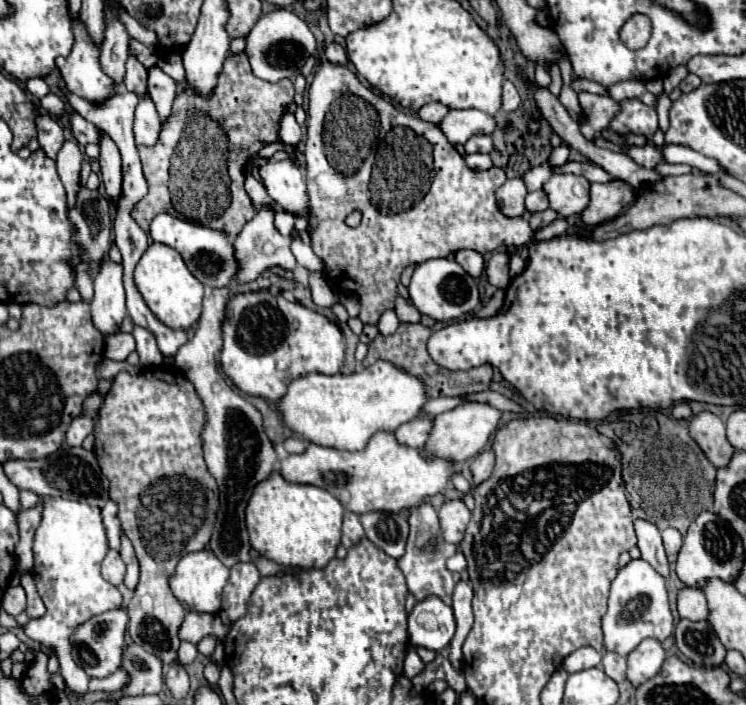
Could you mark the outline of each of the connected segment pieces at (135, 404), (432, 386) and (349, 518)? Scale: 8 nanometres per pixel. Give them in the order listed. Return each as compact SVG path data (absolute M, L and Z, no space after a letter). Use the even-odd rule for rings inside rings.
M148 369L132 377L122 371L112 379L112 387L104 397L100 419L94 429L94 453L102 473L110 479L110 499L118 505L118 519L124 533L134 543L140 561L140 581L134 597L126 607L128 633L134 643L156 655L162 663L174 663L180 645L178 627L184 621L186 609L178 603L168 587L168 579L180 561L180 553L202 551L212 535L212 525L218 513L218 485L208 473L204 451L200 445L200 429L204 429L204 405L196 397L192 383L162 369ZM156 377L170 377L170 383Z
M402 323L398 327L398 331L394 335L378 335L370 345L368 345L368 355L364 359L364 367L376 363L376 361L388 361L392 365L396 365L398 369L404 369L406 373L418 377L420 381L424 381L424 389L428 393L428 397L460 397L460 395L468 395L468 393L480 393L486 391L492 379L492 365L480 365L468 373L454 373L450 369L444 369L440 365L436 365L432 361L432 357L426 351L426 341L432 335L432 331L436 331L436 327L424 327L420 323L412 325L412 323Z
M346 511L344 513L344 525L342 525L342 545L348 549L356 545L364 537L364 529L360 525L360 519L356 513Z

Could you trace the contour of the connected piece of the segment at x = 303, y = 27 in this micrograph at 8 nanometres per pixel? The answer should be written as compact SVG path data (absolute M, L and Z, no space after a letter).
M276 9L262 15L252 31L248 33L246 41L246 55L252 65L252 73L264 81L280 81L280 79L294 79L300 75L306 59L316 53L316 39L304 19L288 9Z

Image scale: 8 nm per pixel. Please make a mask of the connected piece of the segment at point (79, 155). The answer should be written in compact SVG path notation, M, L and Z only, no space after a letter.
M66 141L56 157L58 175L68 191L76 191L80 187L80 169L84 163L84 153L80 151L76 141Z

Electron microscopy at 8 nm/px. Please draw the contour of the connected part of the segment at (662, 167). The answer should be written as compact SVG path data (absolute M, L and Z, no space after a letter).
M666 161L658 163L654 169L656 169L660 175L684 175L684 173L690 173L690 171L692 171L692 167L688 167L688 165L670 165L670 163L666 163Z

